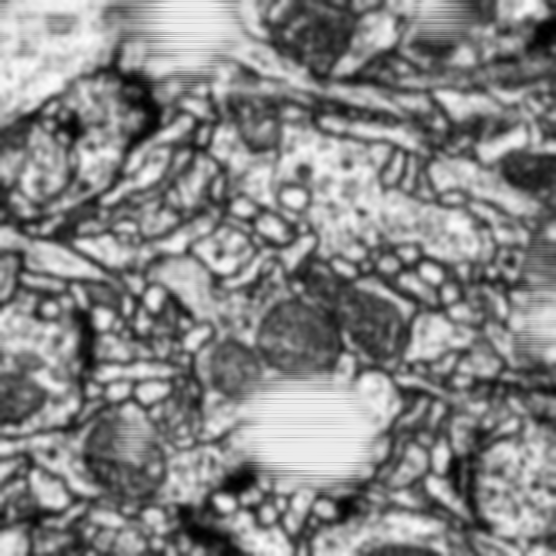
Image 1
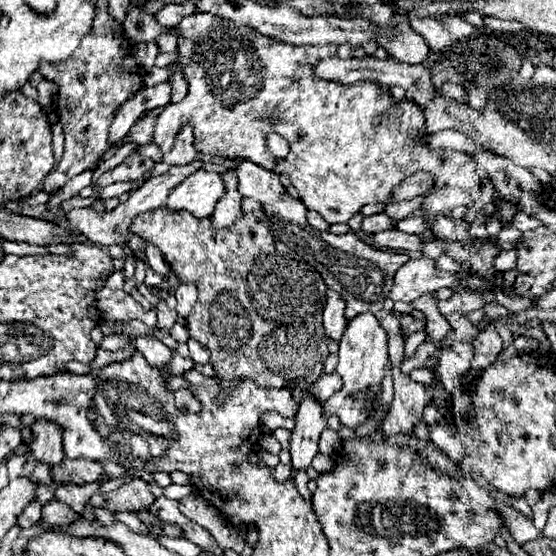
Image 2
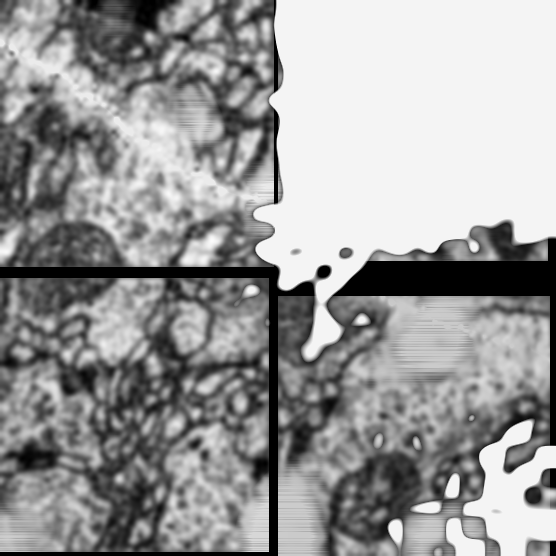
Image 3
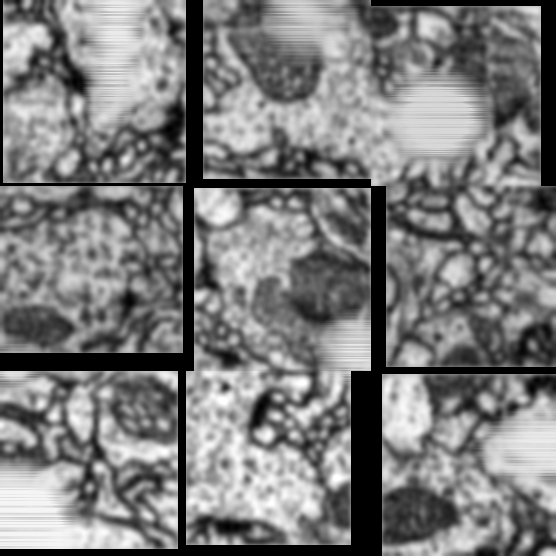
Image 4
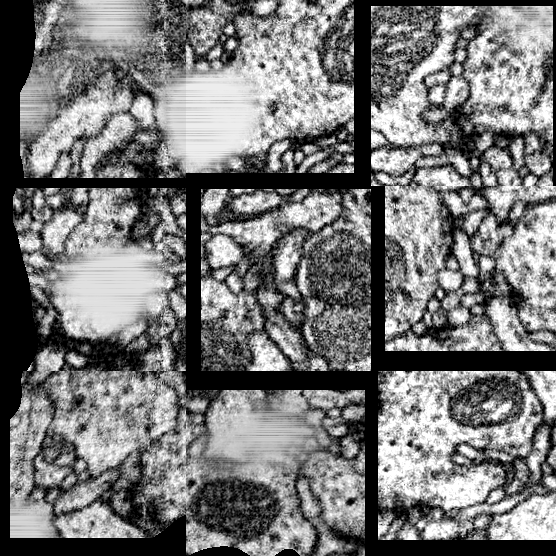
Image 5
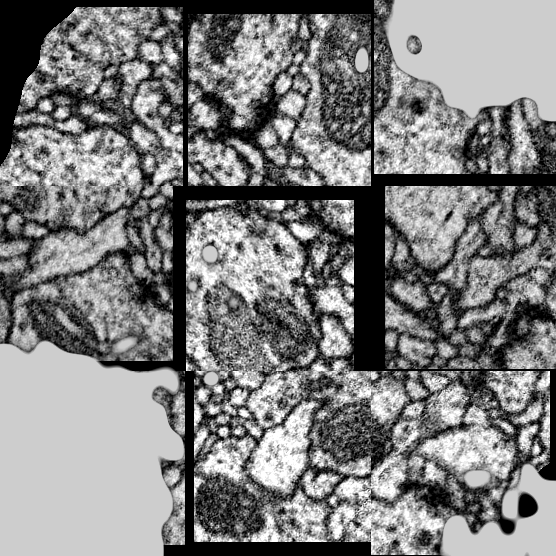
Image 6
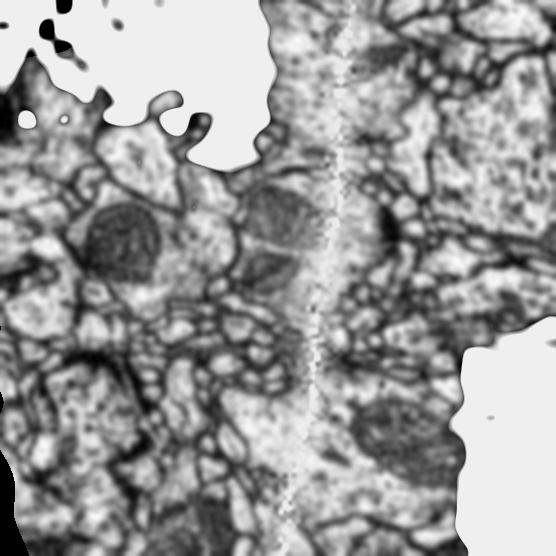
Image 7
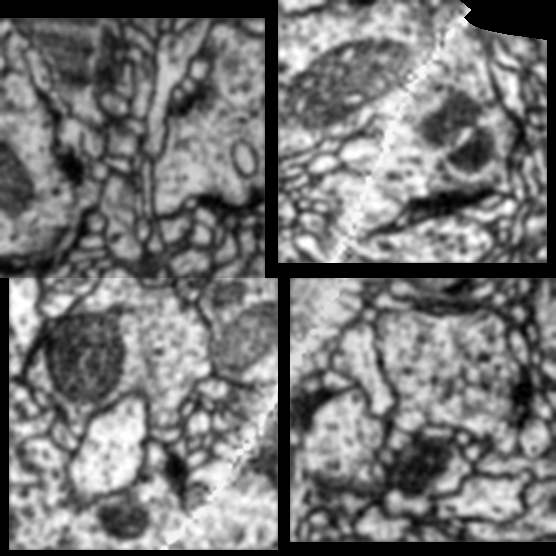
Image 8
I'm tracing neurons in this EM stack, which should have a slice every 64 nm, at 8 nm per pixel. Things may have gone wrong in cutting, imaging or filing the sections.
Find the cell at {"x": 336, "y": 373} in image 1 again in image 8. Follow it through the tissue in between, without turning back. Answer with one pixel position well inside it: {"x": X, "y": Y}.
{"x": 195, "y": 261}

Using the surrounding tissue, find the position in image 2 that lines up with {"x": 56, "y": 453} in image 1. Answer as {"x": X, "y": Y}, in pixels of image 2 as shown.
{"x": 59, "y": 402}

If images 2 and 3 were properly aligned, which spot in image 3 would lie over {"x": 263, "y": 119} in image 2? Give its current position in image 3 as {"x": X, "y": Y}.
{"x": 136, "y": 241}

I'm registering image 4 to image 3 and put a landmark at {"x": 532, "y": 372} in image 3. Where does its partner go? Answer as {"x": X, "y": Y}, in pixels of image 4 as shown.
{"x": 278, "y": 520}

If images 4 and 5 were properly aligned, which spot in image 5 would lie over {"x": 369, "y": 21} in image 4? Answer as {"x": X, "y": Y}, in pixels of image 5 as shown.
{"x": 275, "y": 8}

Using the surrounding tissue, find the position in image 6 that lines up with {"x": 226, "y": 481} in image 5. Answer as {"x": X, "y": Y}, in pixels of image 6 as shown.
{"x": 255, "y": 493}

